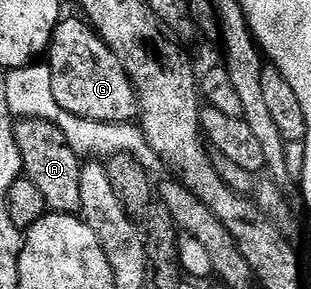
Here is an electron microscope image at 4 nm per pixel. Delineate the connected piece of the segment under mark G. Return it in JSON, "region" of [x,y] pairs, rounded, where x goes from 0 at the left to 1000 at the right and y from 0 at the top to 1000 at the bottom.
{"region":[[[209,55],[196,69],[167,111],[167,152],[148,183],[148,221],[161,232],[161,301],[174,315],[174,343],[186,343],[186,370],[199,370],[199,384],[225,384],[225,398],[251,398],[251,412],[289,412],[344,433],[434,422],[444,405],[437,304],[405,260],[379,190],[309,118],[280,69],[244,59]]]}

